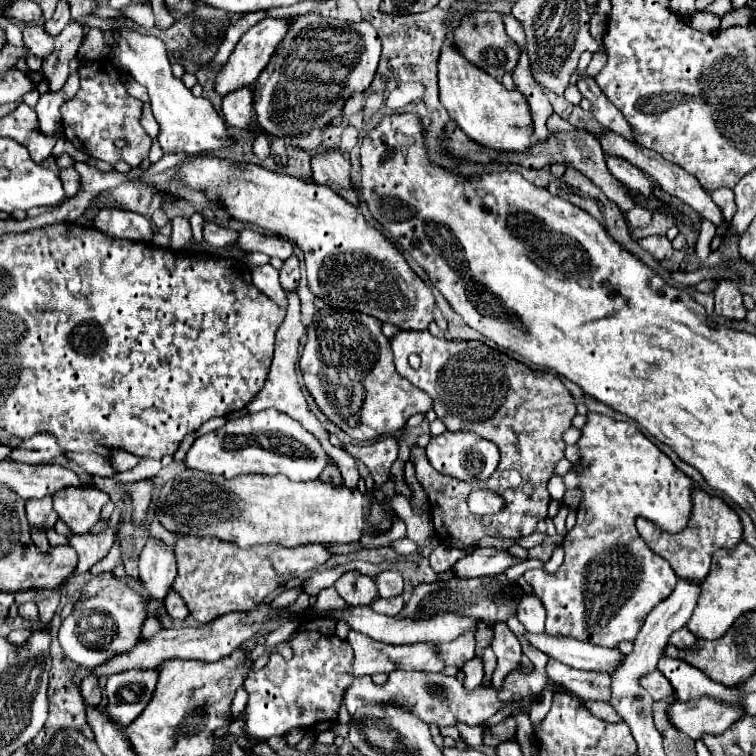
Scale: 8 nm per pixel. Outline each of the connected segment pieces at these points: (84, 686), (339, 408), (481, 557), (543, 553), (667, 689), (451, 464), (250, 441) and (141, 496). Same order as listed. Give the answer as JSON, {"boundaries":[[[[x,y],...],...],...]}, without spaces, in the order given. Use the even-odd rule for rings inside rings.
{"boundaries":[[[[89,674],[89,676],[83,678],[83,682],[81,682],[81,696],[85,698],[87,704],[101,704],[103,694],[101,694],[99,678],[97,678],[97,676]]],[[[329,306],[317,310],[307,328],[307,344],[299,366],[305,386],[321,412],[359,442],[395,434],[409,416],[429,412],[433,406],[427,392],[397,374],[391,344],[381,332],[381,322],[363,312],[333,310]]],[[[479,548],[473,554],[461,558],[453,568],[457,576],[477,578],[477,576],[495,576],[505,572],[509,566],[523,562],[521,558],[511,556],[507,550],[497,548]]],[[[547,536],[547,540],[545,542],[541,542],[539,546],[535,546],[535,548],[531,548],[531,550],[527,550],[529,552],[529,558],[541,558],[541,560],[549,560],[551,558],[551,554],[553,554],[553,550],[555,550],[555,540],[553,538],[549,538]]],[[[653,670],[653,672],[645,674],[645,676],[641,676],[639,686],[645,688],[645,690],[651,694],[653,700],[663,700],[665,696],[673,694],[673,686],[671,686],[671,682],[669,682],[659,670]]],[[[443,432],[441,436],[433,436],[425,450],[435,470],[459,480],[487,480],[499,464],[497,446],[489,440],[483,440],[475,432]]],[[[261,410],[229,420],[223,428],[199,436],[185,458],[189,468],[233,478],[237,474],[285,474],[291,480],[315,480],[333,462],[319,440],[299,422],[275,410]]],[[[143,480],[143,482],[135,482],[135,484],[127,484],[125,486],[129,498],[133,500],[133,522],[141,524],[145,522],[145,508],[149,506],[149,500],[151,500],[151,490],[153,490],[153,484]]]]}

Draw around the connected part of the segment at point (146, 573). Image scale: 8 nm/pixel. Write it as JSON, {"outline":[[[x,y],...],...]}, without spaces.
{"outline":[[[149,538],[139,556],[139,578],[151,592],[151,596],[165,600],[167,590],[177,574],[177,562],[173,546],[157,538]]]}

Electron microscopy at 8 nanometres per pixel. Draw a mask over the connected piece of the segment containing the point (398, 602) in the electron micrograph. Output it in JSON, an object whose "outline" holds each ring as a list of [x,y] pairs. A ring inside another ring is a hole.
{"outline":[[[377,598],[371,606],[377,614],[385,614],[385,616],[395,616],[397,612],[401,612],[403,608],[403,598]]]}

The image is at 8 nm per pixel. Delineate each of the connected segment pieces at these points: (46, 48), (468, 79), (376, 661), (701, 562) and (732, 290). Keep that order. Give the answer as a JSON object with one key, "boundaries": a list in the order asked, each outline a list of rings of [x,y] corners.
{"boundaries":[[[[39,24],[27,26],[27,28],[23,30],[23,40],[25,40],[29,52],[35,54],[35,56],[41,58],[41,60],[47,58],[47,56],[55,50],[55,38],[49,36],[49,34],[45,32],[45,28],[39,26]]],[[[455,44],[443,46],[439,54],[439,98],[451,120],[455,120],[471,140],[505,152],[525,152],[531,146],[533,126],[525,96],[521,92],[503,88],[503,84],[493,76],[475,64],[469,64]]],[[[354,630],[349,632],[347,642],[353,648],[353,676],[371,676],[377,672],[393,672],[393,670],[423,670],[423,672],[441,672],[445,666],[437,654],[435,654],[435,644],[425,642],[425,644],[381,644],[377,640],[371,640],[365,634],[359,634]]],[[[699,488],[691,490],[691,498],[693,498],[693,510],[691,510],[687,528],[683,532],[669,534],[645,518],[637,518],[637,530],[643,536],[643,540],[649,544],[649,548],[671,564],[671,568],[677,572],[679,578],[703,582],[709,572],[709,562],[713,552],[719,548],[735,548],[741,542],[743,528],[741,528],[739,516],[721,498],[709,496]]],[[[719,280],[717,290],[713,294],[715,294],[715,314],[735,320],[747,316],[747,310],[743,306],[743,294],[735,282]]]]}

